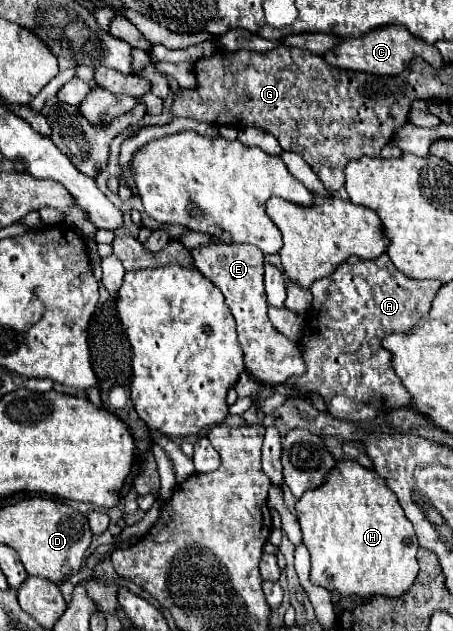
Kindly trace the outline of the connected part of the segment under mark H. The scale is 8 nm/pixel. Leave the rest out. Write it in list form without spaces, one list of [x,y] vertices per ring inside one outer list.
[[[352,460],[338,462],[336,472],[332,472],[332,476],[328,476],[320,488],[306,492],[296,502],[296,516],[302,528],[302,542],[312,556],[310,580],[314,584],[340,596],[380,594],[388,598],[402,596],[414,584],[414,578],[418,574],[418,544],[412,522],[406,520],[396,494],[374,470],[368,470]]]

